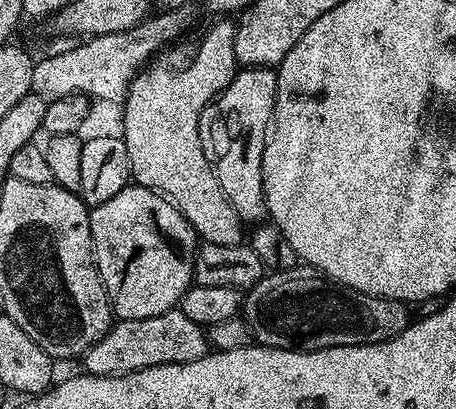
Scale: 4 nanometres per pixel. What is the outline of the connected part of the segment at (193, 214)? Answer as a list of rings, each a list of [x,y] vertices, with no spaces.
[[[228,18],[213,20],[216,21],[205,30],[192,61],[181,72],[168,72],[166,65],[156,64],[153,68],[148,66],[137,71],[133,76],[123,100],[123,140],[128,151],[131,179],[144,188],[167,196],[203,243],[229,248],[245,243],[246,224],[234,206],[230,206],[226,194],[222,194],[222,186],[218,186],[208,155],[202,150],[200,116],[236,77],[236,25]]]

